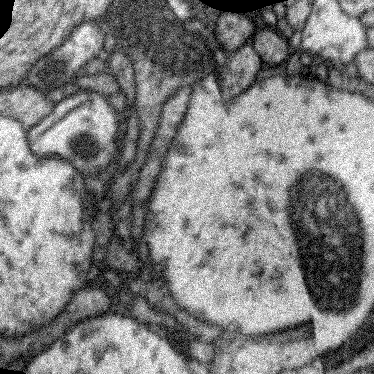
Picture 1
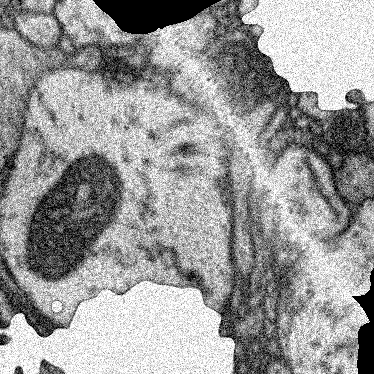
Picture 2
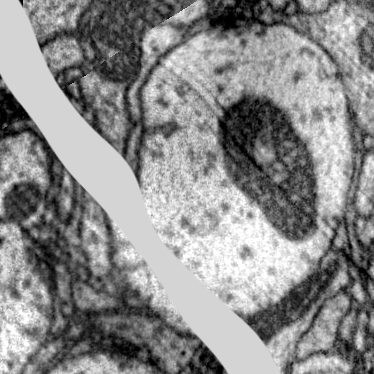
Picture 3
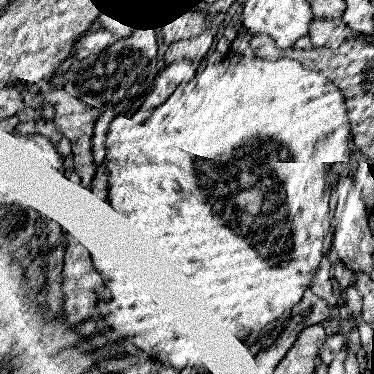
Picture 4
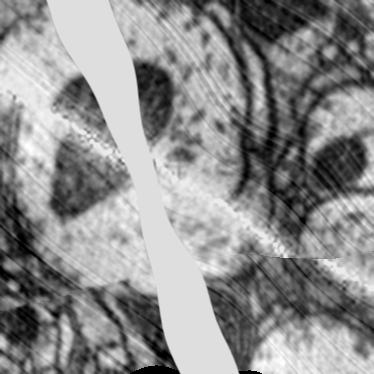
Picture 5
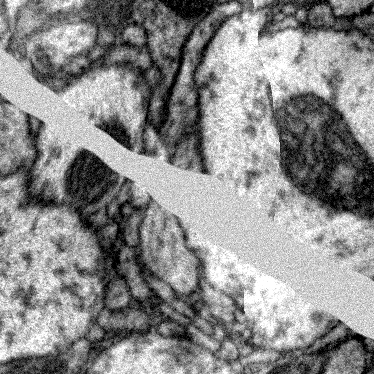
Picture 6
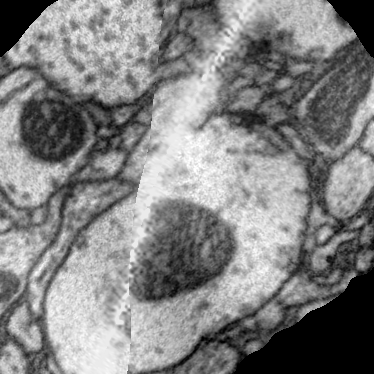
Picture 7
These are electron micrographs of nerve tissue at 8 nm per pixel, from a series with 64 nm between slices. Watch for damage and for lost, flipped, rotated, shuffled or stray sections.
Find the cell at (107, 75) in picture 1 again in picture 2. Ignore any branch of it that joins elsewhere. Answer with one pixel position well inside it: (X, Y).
(286, 136)

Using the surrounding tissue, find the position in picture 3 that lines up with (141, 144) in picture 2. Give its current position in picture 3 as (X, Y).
(198, 93)

